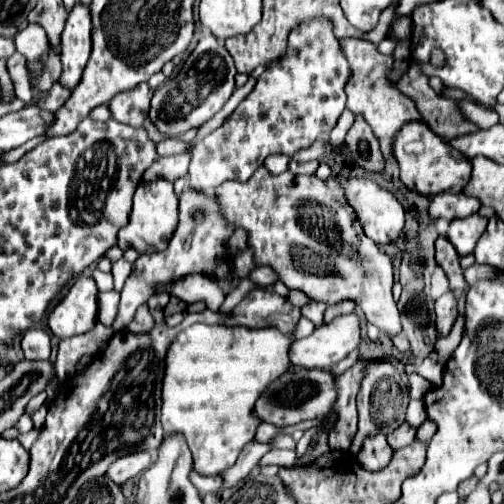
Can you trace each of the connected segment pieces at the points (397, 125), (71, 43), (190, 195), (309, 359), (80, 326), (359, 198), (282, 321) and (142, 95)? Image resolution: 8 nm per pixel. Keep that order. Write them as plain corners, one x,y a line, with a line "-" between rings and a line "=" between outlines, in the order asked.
339,39
341,49
349,61
351,77
345,85
347,91
347,107
353,111
353,115
365,115
365,121
373,127
375,135
379,137
381,151
385,157
385,163
395,163
395,157
391,155
393,139
399,133
399,129
409,121
421,121
423,115
419,113
415,101
407,95
403,95
393,81
389,81
389,71
393,57
385,57
377,51
377,45
365,41
365,39
=
75,5
69,13
61,35
61,77
59,85
65,89
73,89
91,55
91,15
89,7
=
185,191
179,197
179,227
175,229
169,247
163,253
141,255
135,265
131,277
125,281
119,301
119,313
113,321
113,331
127,329
139,305
147,303
147,299
155,293
157,283
171,283
189,273
203,273
213,279
223,279
229,275
229,263
225,261
227,249
223,245
225,239
231,237
235,227
229,227
225,219
217,215
217,203
213,203
213,193
197,195
197,191
=
355,313
339,315
313,331
313,335
299,339
291,347
293,367
331,367
345,359
359,347
361,327
=
79,277
49,315
53,335
65,339
91,331
97,323
97,295
93,277
=
349,179
345,195
369,235
377,245
395,243
405,225
403,205
371,179
=
257,287
253,289
225,319
229,325
245,325
249,329
275,325
281,331
289,333
295,329
297,319
301,317
299,307
291,305
287,297
277,295
275,291
=
139,83
137,87
117,93
109,101
111,117
119,123
131,125
131,127
143,127
149,117
149,101
153,97
153,91
147,83

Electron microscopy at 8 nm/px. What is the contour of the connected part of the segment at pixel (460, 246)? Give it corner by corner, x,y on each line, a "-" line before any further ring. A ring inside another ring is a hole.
475,213
465,219
453,219
447,237
455,245
459,255
469,255
475,249
479,237
485,233
485,227
487,227
487,219

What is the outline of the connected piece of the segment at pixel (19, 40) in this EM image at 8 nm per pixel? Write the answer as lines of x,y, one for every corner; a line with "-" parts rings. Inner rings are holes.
29,23
21,33
15,35
15,45
17,51
27,57
27,69
33,73
41,73
43,65
39,63
39,55
43,55
49,49
45,29
39,23

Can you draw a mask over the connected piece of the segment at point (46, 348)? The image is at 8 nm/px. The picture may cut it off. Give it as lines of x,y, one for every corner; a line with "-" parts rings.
35,327
35,329
29,329
23,335
21,347
25,351
25,359
29,359
29,361
49,359
49,355
51,355
51,337
41,327

